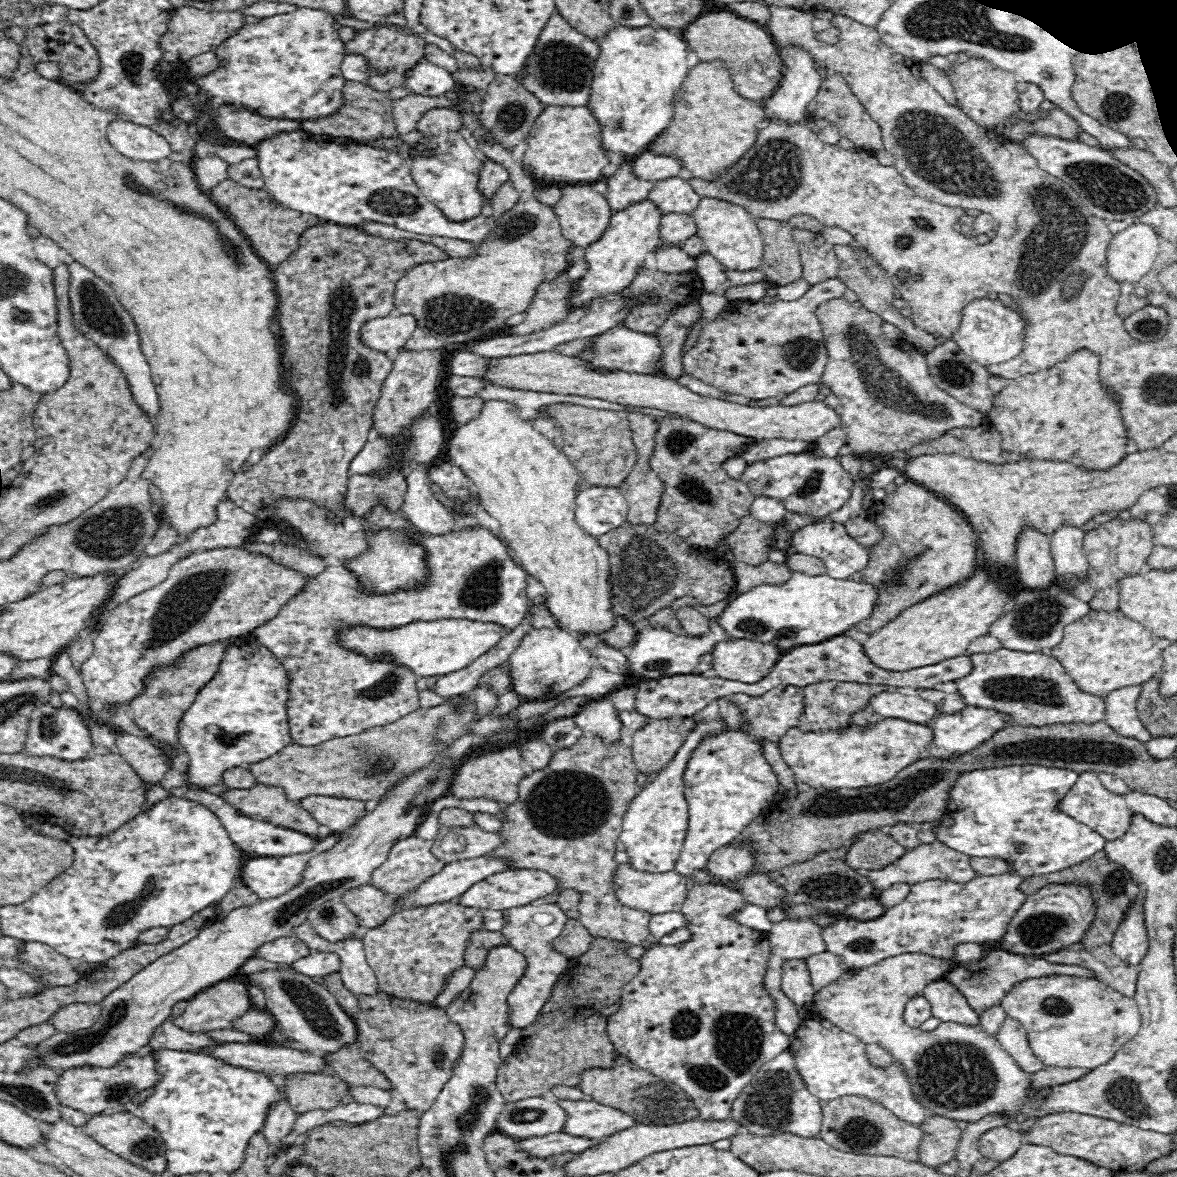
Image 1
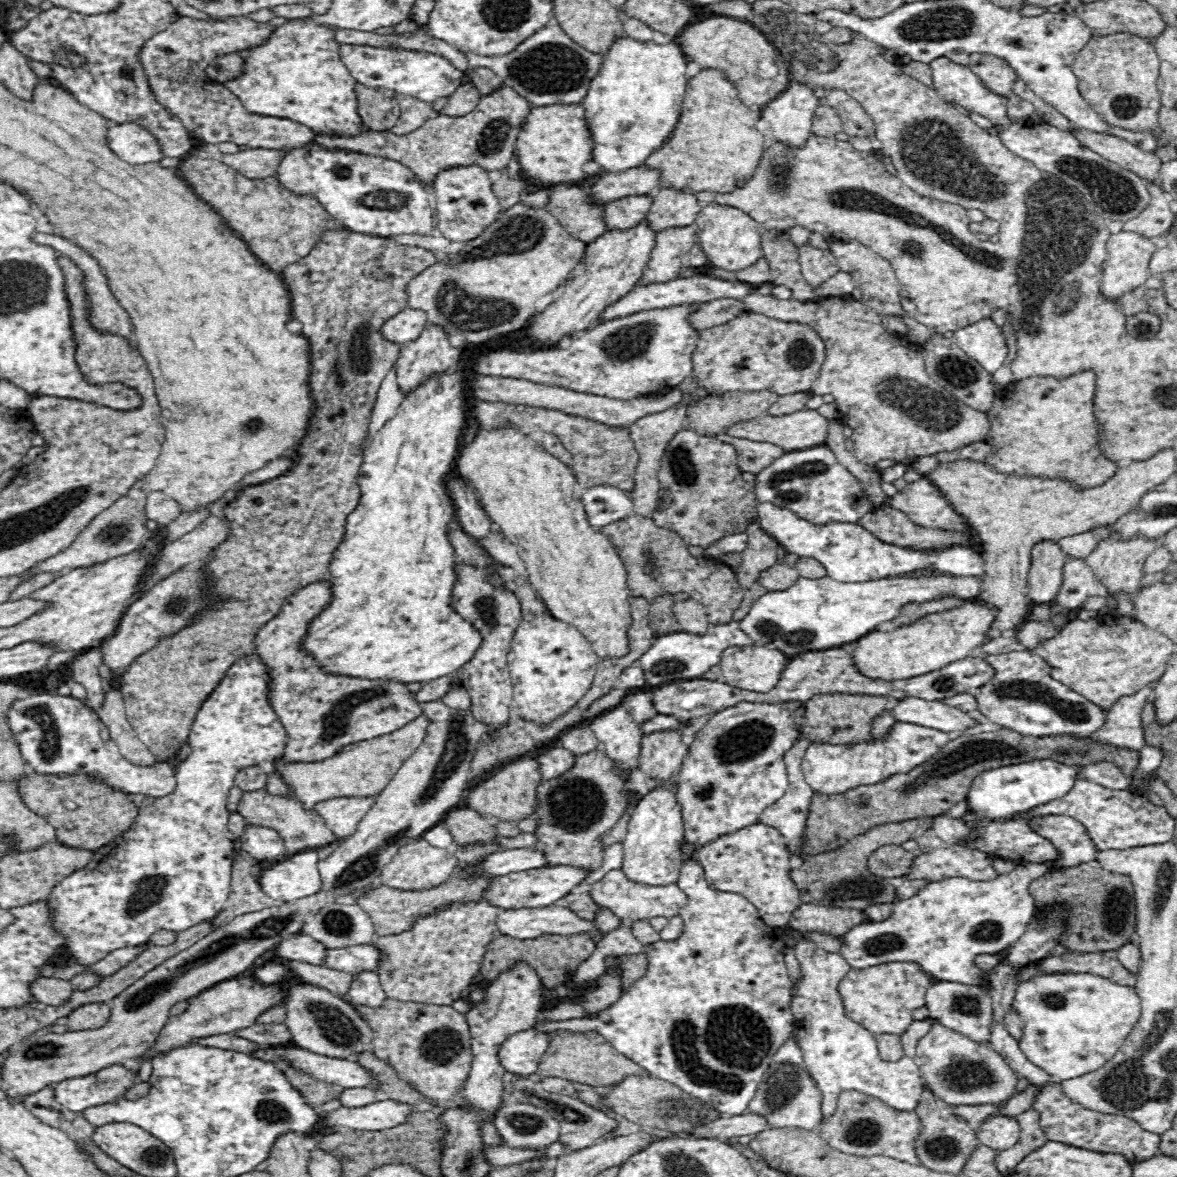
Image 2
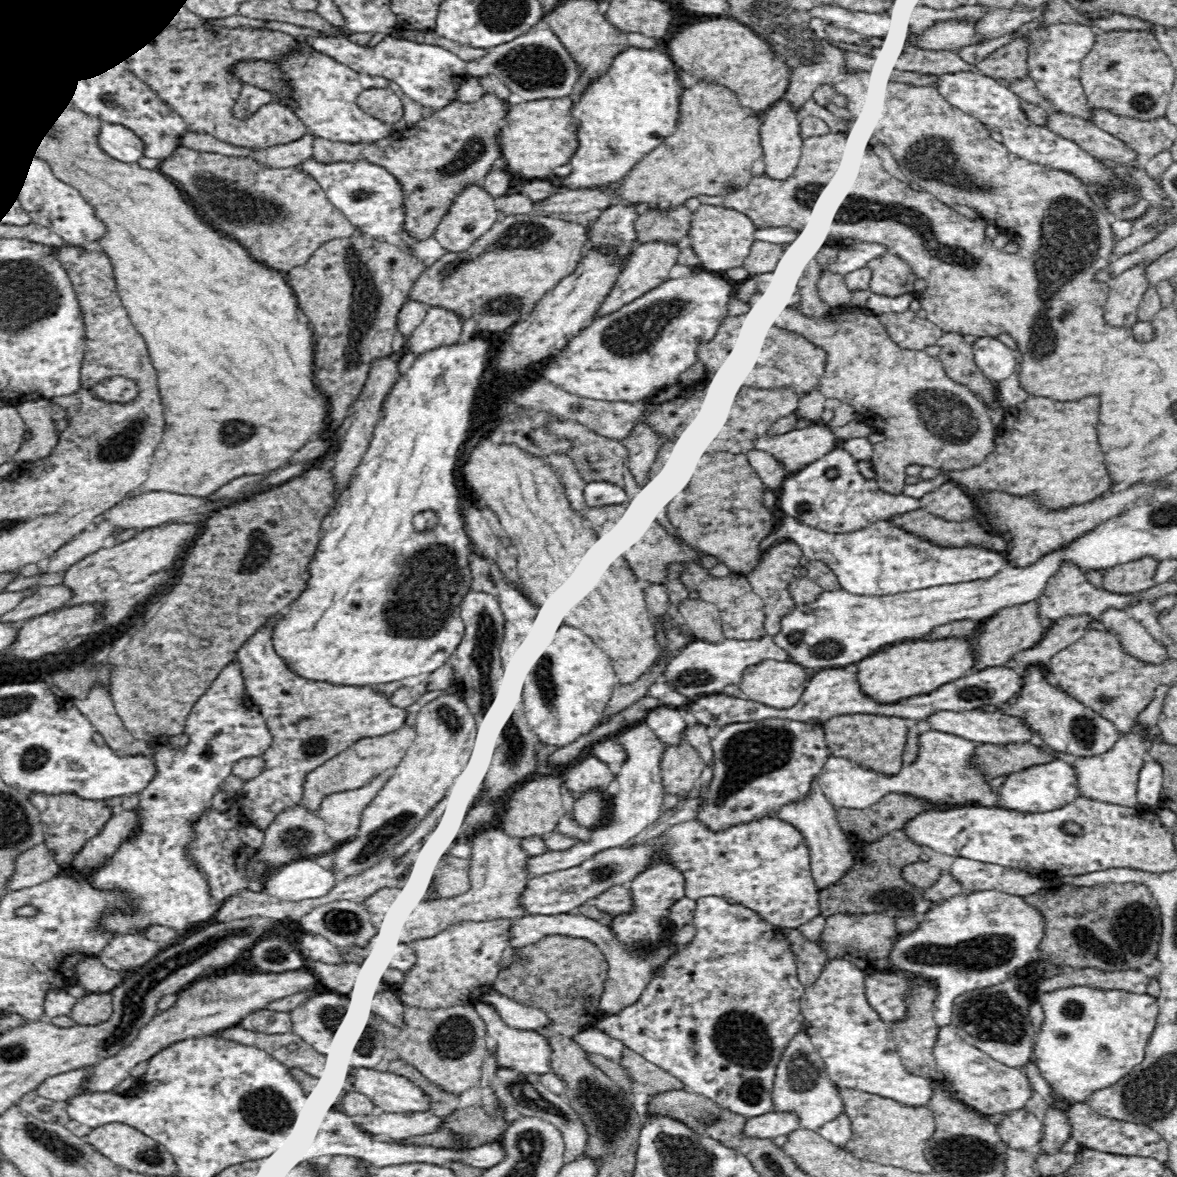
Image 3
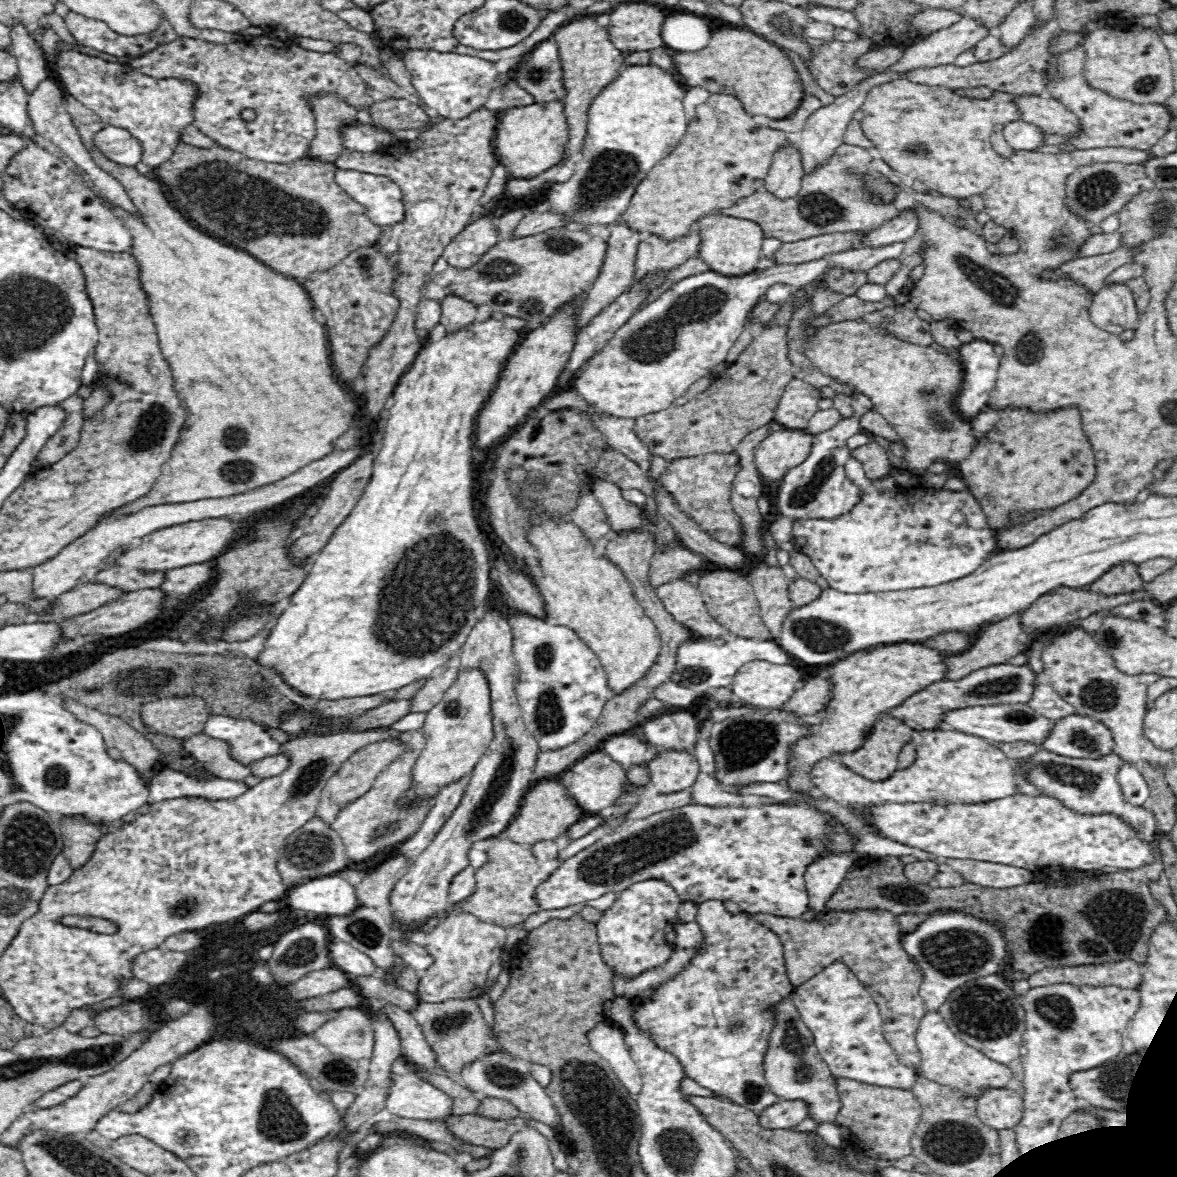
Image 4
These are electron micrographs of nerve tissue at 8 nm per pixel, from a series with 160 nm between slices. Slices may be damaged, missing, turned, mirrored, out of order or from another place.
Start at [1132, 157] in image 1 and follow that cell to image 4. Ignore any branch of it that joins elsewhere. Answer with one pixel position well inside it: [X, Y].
[1046, 113]

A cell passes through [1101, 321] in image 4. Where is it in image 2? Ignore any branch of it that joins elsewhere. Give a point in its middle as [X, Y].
[1127, 269]

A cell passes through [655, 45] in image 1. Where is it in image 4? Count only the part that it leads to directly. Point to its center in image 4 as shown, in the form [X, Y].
[637, 120]

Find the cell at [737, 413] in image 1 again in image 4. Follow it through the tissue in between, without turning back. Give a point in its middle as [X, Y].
[781, 452]

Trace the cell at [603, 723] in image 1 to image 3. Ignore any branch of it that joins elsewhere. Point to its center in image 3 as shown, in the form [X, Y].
[638, 804]

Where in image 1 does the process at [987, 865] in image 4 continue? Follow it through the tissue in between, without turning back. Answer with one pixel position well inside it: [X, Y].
[930, 862]

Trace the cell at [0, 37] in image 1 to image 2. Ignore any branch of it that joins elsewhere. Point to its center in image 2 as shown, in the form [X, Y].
[12, 67]

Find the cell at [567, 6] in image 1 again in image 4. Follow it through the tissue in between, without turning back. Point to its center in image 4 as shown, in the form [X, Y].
[589, 62]

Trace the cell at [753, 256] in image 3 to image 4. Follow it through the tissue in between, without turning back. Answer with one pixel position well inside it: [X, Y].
[821, 247]

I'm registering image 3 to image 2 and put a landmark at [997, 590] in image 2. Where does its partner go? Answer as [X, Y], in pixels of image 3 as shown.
[1008, 597]

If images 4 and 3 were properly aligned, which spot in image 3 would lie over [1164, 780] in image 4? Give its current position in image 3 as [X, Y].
[1176, 787]

